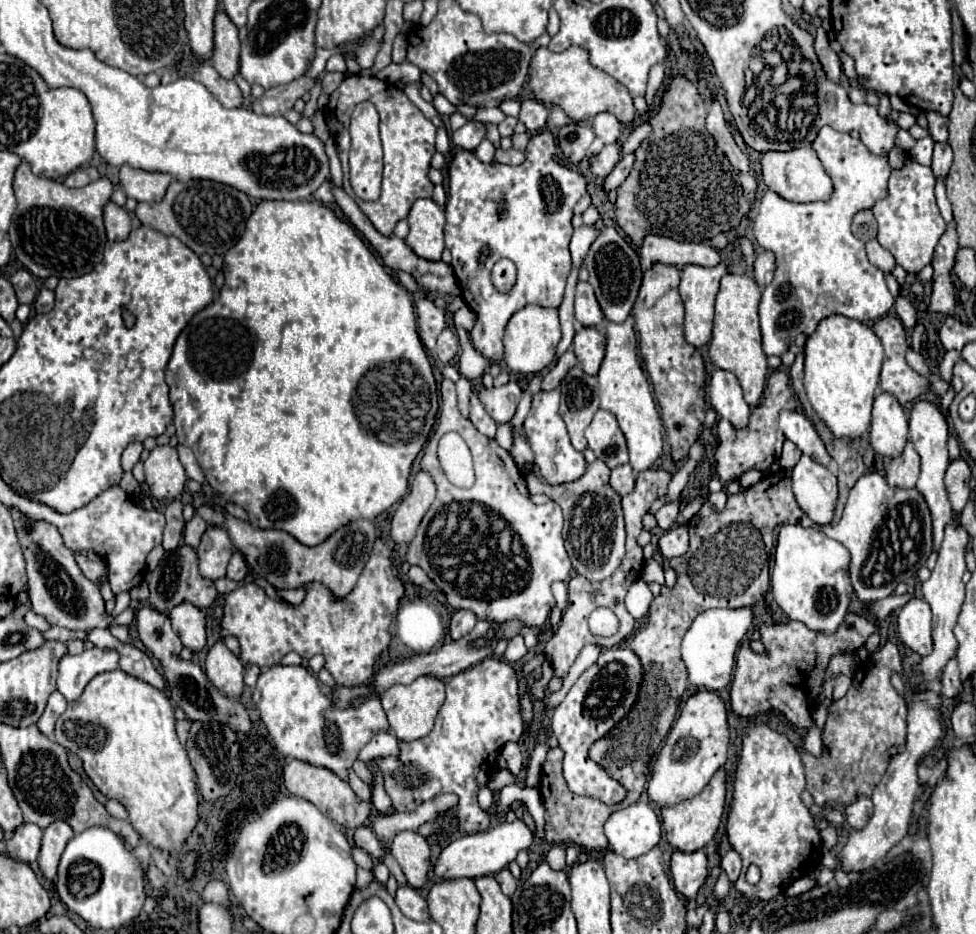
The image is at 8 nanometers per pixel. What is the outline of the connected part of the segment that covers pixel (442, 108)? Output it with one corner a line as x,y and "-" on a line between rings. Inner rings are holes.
437,93
433,97
433,107
439,111
439,115
451,115
451,113
455,113
455,107
441,93

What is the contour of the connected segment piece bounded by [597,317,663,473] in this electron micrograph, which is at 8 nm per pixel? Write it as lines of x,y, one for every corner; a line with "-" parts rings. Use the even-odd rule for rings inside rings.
631,317
623,323
609,321
605,325
605,337
607,337
607,353
597,375
601,385
601,409
617,417
617,425
627,439
629,463
633,471
639,473
653,467
653,463
663,453
663,421
653,401
649,381
643,375
643,369
637,361
637,337
633,331

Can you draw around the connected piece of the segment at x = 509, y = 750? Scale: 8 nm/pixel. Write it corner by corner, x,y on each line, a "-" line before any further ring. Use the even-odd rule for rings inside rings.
505,745
503,747
503,755
509,761
509,771
517,775
521,771
521,767
523,767
523,763
521,763
523,761
523,755
521,755
519,745

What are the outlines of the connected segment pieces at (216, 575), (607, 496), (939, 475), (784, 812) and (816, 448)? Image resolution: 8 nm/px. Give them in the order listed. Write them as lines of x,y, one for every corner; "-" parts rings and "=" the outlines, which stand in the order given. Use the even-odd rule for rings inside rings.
209,527
207,533
203,533
203,541
197,547
199,555
199,573
209,579
217,581
225,577
227,563
233,555
231,539
227,537
227,531
221,527
=
595,459
585,475
577,481
563,483
557,487
541,485
541,491
547,493
559,507
563,509
565,527
563,539
567,553
571,557
573,569
587,577
589,581
603,581
621,565
625,557
625,525
623,525
623,511
621,511
621,497
609,485
609,467
=
917,401
909,413
909,439
915,447
915,451
919,453
921,457
921,475
919,475
919,481
917,481
917,491
923,495
923,499
927,501
929,505
929,511
931,511
931,517
933,517
933,545
935,545
935,551
939,551
941,547
941,541
943,541
943,531
947,525
955,523
955,517
953,517
953,509
951,509
951,503
947,499
947,489
943,485
943,475
949,467
949,457
947,457
947,421
945,421
945,415
941,413
941,409
929,401
=
747,723
741,735
741,761
727,819
727,837
731,847
741,855
745,871
749,865
761,869
761,881
757,885
747,883
745,875
735,883
737,891
751,901
777,897
821,863
821,837
809,809
801,801
803,789
805,771
795,745
763,723
=
783,409
779,413
777,425
783,431
783,435
803,451
803,455
809,455
813,461
819,461
821,465
827,465
827,467
831,465
831,457
829,457
821,437
815,433
815,427
803,413

